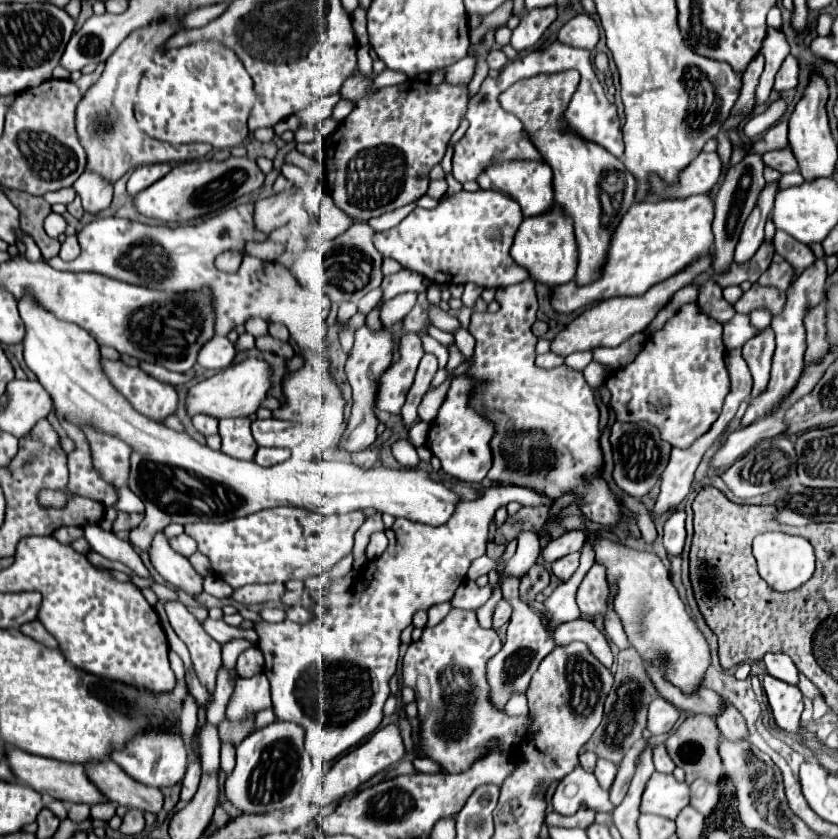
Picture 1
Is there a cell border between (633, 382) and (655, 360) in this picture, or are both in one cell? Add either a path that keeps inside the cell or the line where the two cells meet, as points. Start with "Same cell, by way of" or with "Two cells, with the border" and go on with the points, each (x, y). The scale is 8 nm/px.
Same cell, by way of (642, 370)

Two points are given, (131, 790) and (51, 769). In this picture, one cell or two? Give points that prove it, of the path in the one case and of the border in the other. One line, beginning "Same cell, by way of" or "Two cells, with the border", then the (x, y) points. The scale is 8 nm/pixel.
Two cells, with the border (84, 765), (89, 780), (94, 782), (96, 789), (106, 799)

